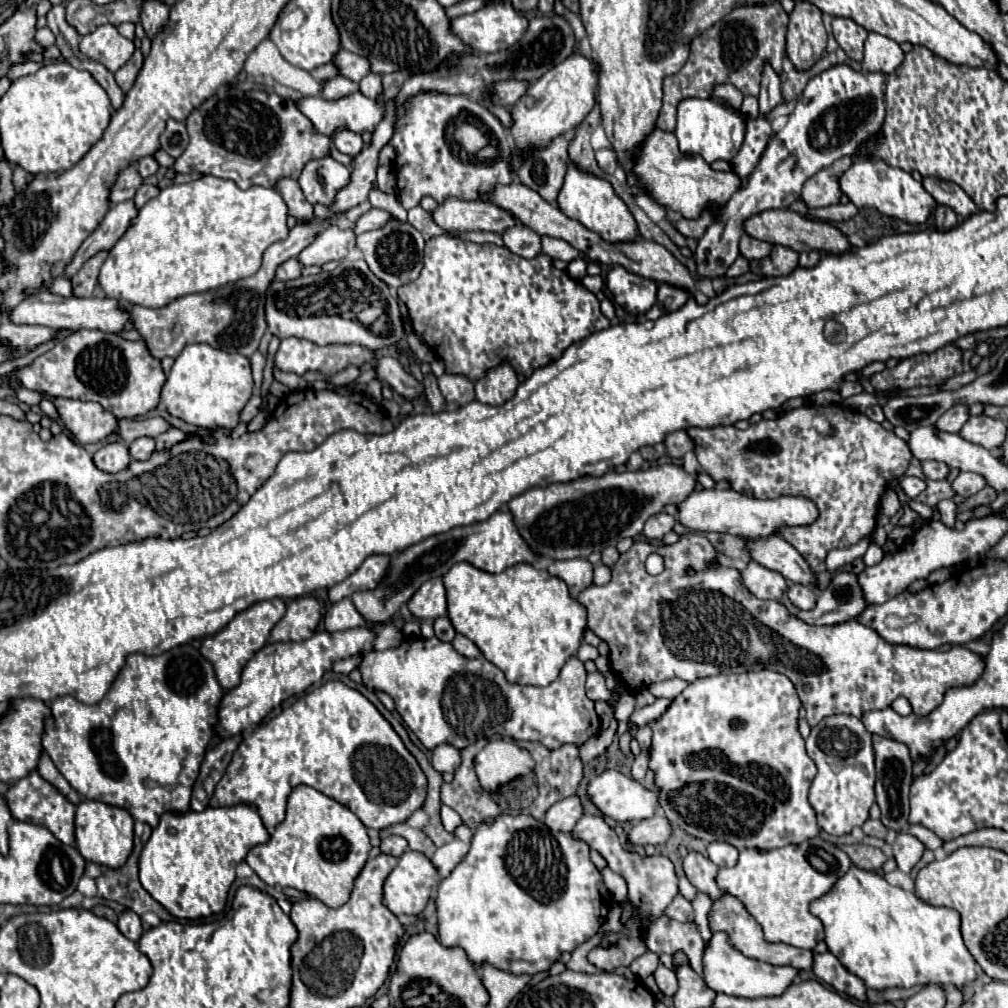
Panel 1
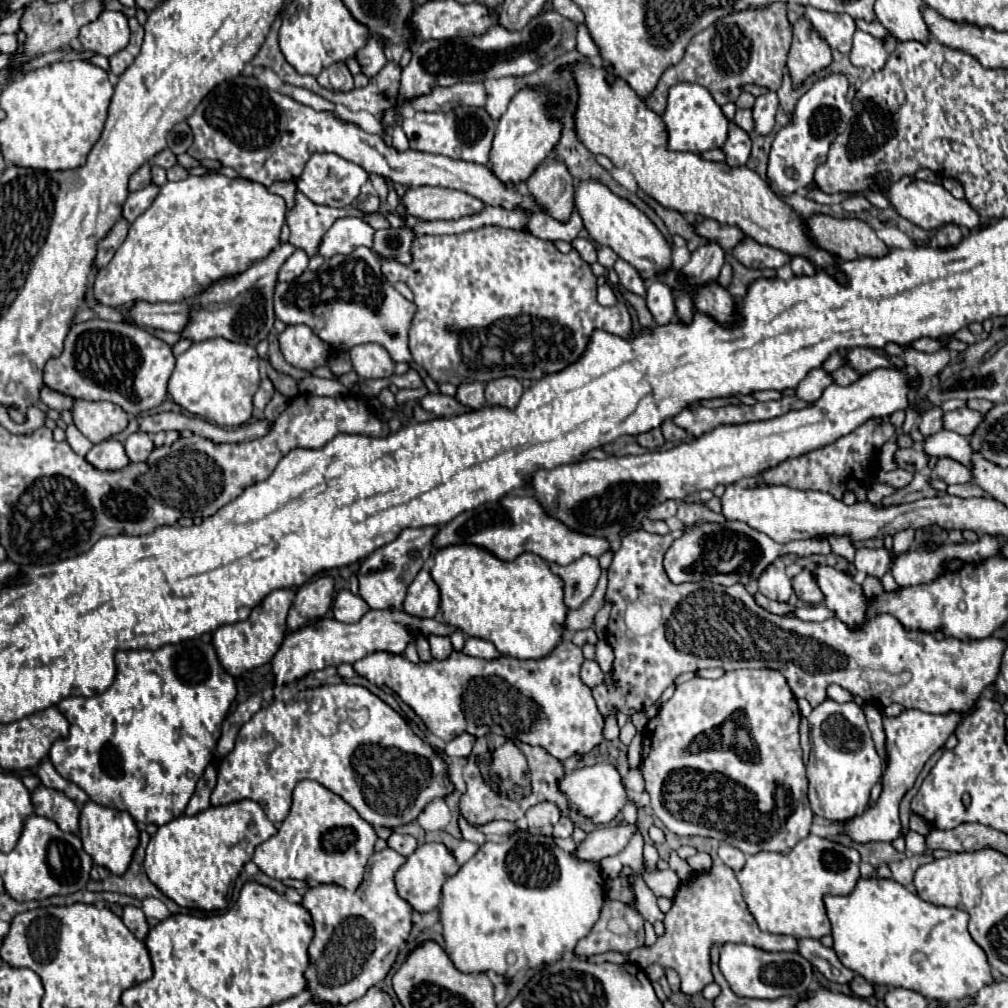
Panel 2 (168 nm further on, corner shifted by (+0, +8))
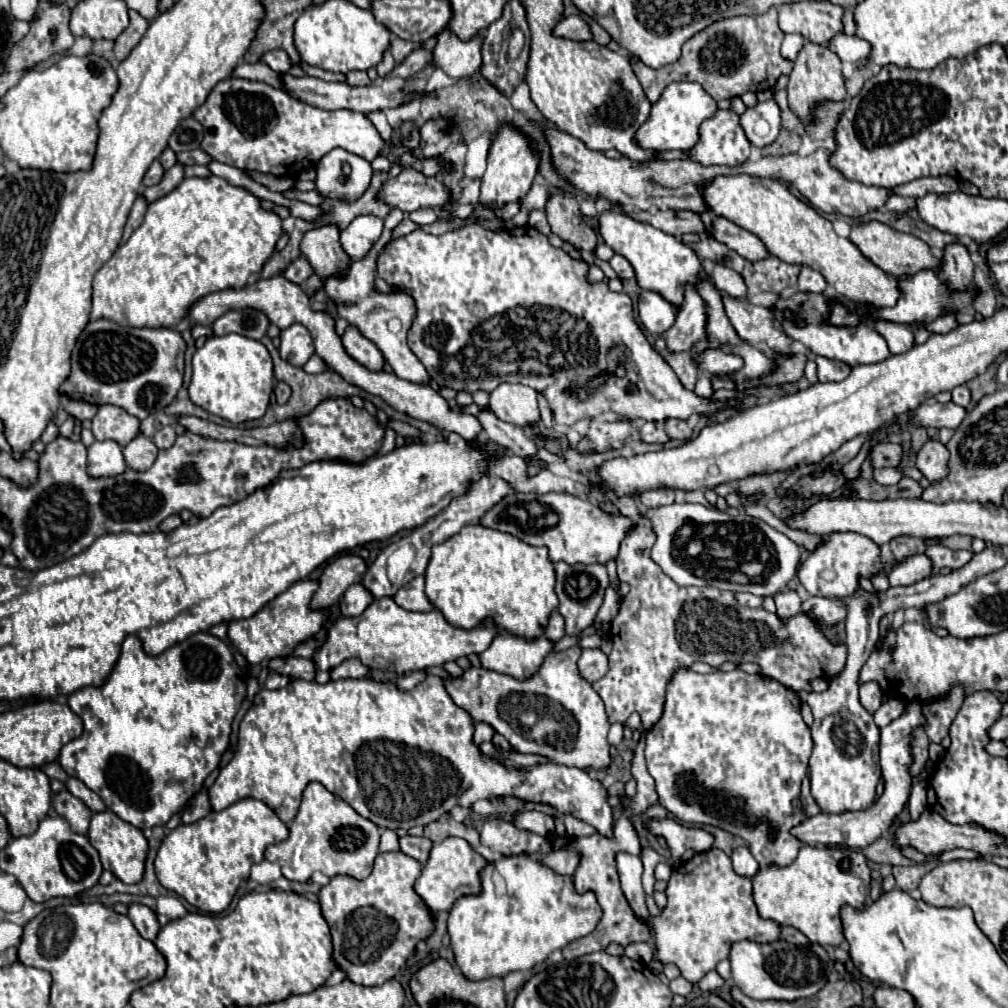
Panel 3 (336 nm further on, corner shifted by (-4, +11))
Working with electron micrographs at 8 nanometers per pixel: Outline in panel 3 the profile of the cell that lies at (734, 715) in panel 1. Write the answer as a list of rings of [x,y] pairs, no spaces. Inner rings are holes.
[[[678,668],[670,682],[666,684],[666,704],[664,704],[664,714],[662,718],[646,732],[646,748],[644,748],[644,756],[646,756],[646,768],[648,774],[654,778],[656,782],[656,790],[660,796],[660,804],[664,808],[668,808],[670,814],[674,814],[676,818],[690,822],[690,824],[712,824],[718,826],[722,830],[728,830],[740,838],[744,838],[750,844],[750,852],[752,856],[758,860],[760,868],[768,868],[768,866],[788,866],[796,860],[798,850],[800,850],[800,842],[794,840],[794,836],[790,834],[790,828],[794,828],[796,824],[800,824],[806,816],[800,804],[800,784],[808,772],[808,758],[812,754],[814,742],[810,736],[810,728],[804,724],[802,716],[800,716],[800,698],[796,696],[794,690],[778,684],[776,680],[770,680],[768,676],[762,674],[746,674],[742,670],[734,670],[734,672],[714,672],[714,674],[698,674],[692,672],[690,668]]]

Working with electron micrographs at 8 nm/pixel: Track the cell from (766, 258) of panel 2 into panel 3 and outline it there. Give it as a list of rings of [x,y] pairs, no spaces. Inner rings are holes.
[[[716,216],[712,220],[712,238],[716,238],[718,242],[726,244],[732,250],[736,250],[746,260],[762,260],[762,256],[768,256],[768,250],[758,240],[758,236],[754,236],[752,232],[740,228],[738,224],[734,224],[722,216]]]

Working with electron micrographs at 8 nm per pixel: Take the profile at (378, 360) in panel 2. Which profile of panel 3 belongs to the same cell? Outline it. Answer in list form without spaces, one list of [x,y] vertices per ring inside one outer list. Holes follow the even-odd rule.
[[[348,326],[342,334],[342,344],[346,348],[346,352],[358,360],[360,364],[364,364],[370,370],[382,370],[384,366],[384,356],[378,350],[378,346],[368,340],[366,336],[362,336],[362,332],[356,326]]]

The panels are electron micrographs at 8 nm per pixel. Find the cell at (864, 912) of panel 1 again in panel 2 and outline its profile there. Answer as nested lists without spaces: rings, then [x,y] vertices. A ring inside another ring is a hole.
[[[860,877],[856,887],[846,897],[824,897],[826,913],[832,923],[832,937],[834,937],[834,951],[838,959],[852,969],[854,973],[862,975],[866,981],[874,985],[888,985],[888,987],[904,987],[914,989],[926,995],[928,999],[938,999],[948,1003],[952,999],[974,997],[982,985],[992,983],[990,965],[986,961],[986,953],[972,941],[966,925],[968,913],[952,907],[936,907],[916,893],[910,893],[904,885],[896,883],[894,879],[864,879]]]

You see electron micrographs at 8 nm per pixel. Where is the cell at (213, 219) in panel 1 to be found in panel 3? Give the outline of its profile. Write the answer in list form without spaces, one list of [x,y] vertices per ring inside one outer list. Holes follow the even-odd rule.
[[[186,178],[174,192],[158,198],[148,206],[140,228],[122,244],[114,256],[98,270],[92,284],[92,320],[106,318],[130,328],[172,328],[186,318],[190,306],[212,292],[244,288],[250,274],[260,272],[274,252],[282,220],[266,212],[260,200],[244,188],[228,184],[224,178]]]

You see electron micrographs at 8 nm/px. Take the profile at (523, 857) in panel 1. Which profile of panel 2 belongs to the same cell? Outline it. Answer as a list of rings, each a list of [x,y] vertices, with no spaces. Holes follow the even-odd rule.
[[[516,829],[502,843],[486,841],[480,845],[478,853],[464,863],[456,875],[446,879],[440,903],[440,923],[446,941],[444,951],[462,973],[484,973],[490,969],[498,975],[514,977],[522,969],[554,963],[572,953],[576,943],[586,937],[598,921],[604,899],[606,887],[596,863],[562,851],[554,837],[530,829]]]

